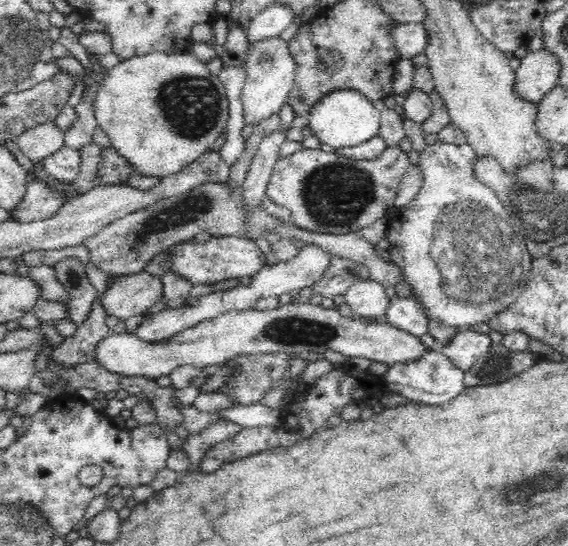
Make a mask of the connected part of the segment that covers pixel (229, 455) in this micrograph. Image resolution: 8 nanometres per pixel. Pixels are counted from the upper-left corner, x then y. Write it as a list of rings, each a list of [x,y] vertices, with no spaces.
[[[274,427],[243,428],[235,437],[213,445],[201,459],[196,470],[213,473],[222,465],[280,447],[279,435]]]

